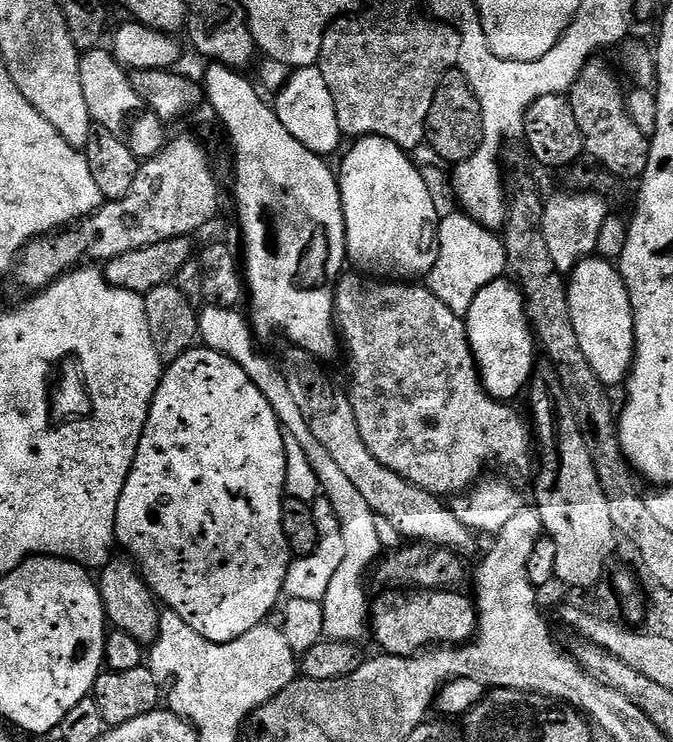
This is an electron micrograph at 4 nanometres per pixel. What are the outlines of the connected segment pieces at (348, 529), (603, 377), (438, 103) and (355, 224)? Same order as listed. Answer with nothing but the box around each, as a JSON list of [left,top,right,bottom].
[[198,307,381,654],[566,258,636,386],[424,70,482,166],[337,136,439,282]]

